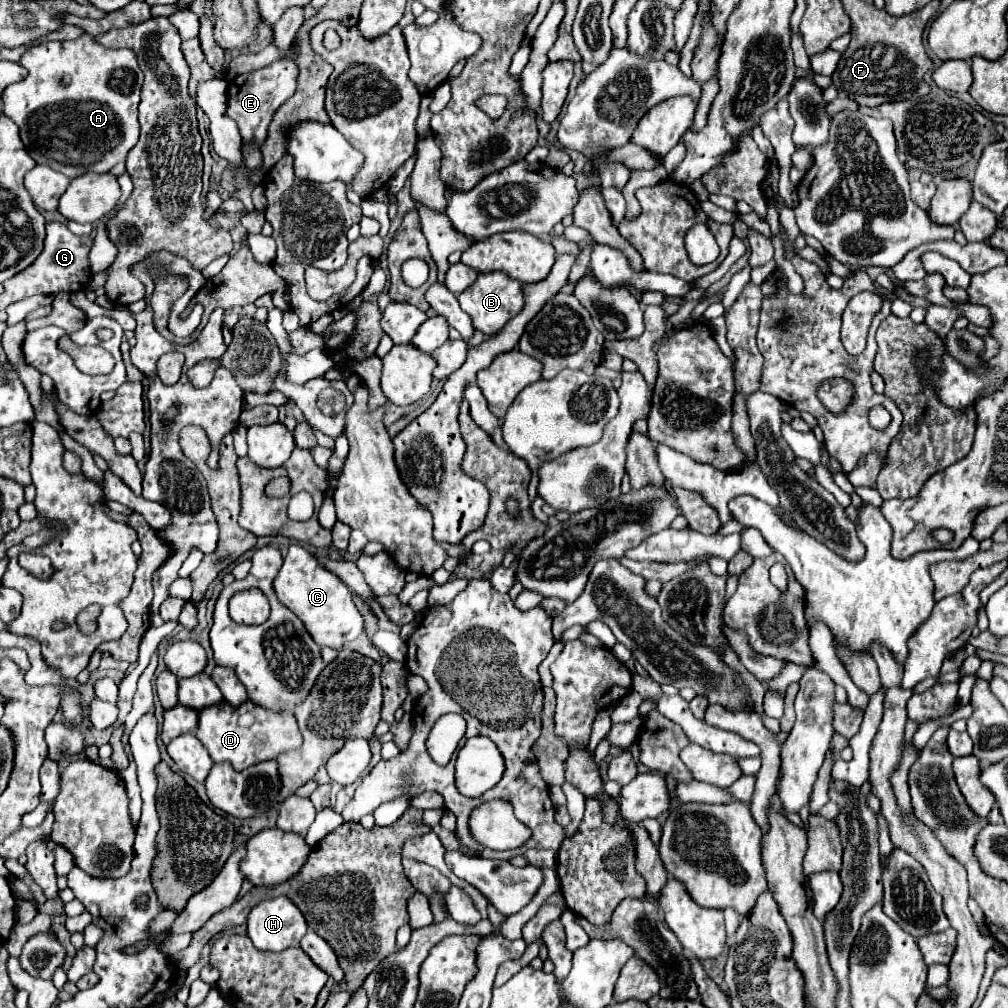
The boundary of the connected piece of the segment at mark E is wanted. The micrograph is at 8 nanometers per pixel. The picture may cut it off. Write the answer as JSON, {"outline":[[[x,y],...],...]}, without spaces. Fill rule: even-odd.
{"outline":[[[282,57],[268,67],[258,71],[238,75],[228,85],[228,117],[238,123],[240,135],[244,143],[258,143],[262,145],[268,137],[268,127],[276,109],[296,91],[298,67],[294,59]]]}

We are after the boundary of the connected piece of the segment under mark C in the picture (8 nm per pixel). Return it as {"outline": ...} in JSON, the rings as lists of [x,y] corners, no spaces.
{"outline":[[[290,545],[288,555],[284,557],[284,565],[274,579],[274,589],[278,601],[304,621],[304,627],[308,629],[312,639],[318,641],[320,647],[342,649],[346,643],[354,641],[364,629],[362,615],[354,605],[350,589],[334,573],[326,571],[314,559],[314,555],[300,545]]]}

